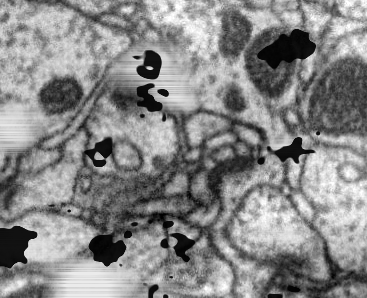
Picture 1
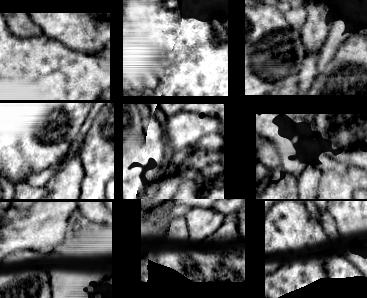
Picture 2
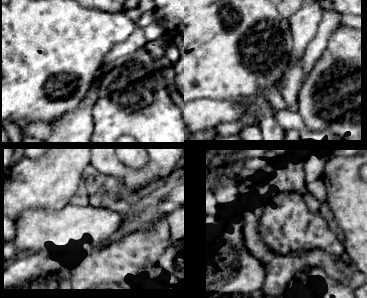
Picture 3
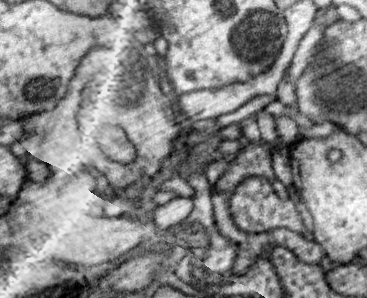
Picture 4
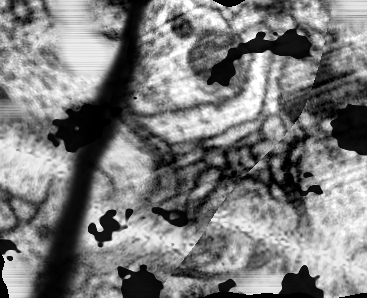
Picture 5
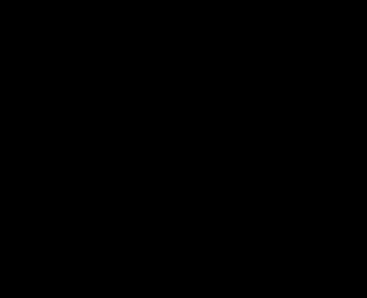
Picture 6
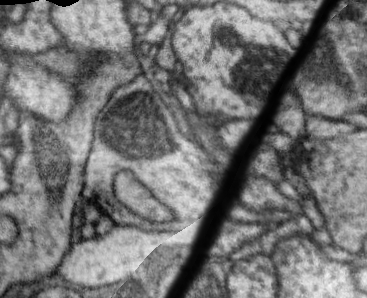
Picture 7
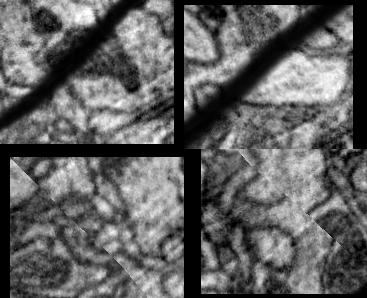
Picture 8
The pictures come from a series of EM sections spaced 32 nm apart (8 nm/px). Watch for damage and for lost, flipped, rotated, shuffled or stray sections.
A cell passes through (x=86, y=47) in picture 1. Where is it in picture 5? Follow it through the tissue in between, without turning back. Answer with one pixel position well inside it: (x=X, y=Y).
(x=46, y=73)

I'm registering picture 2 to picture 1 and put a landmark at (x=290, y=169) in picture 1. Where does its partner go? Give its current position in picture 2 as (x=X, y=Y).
(x=305, y=191)

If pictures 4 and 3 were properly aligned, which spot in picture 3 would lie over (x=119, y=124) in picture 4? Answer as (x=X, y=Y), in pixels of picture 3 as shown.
(x=134, y=135)

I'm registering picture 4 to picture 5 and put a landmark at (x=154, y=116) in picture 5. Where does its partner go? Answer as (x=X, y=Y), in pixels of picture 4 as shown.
(x=194, y=93)

